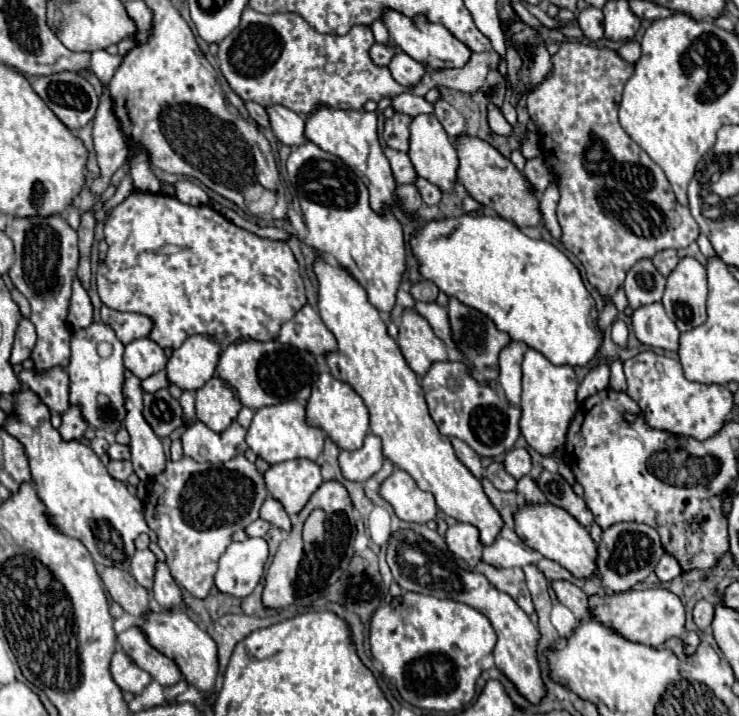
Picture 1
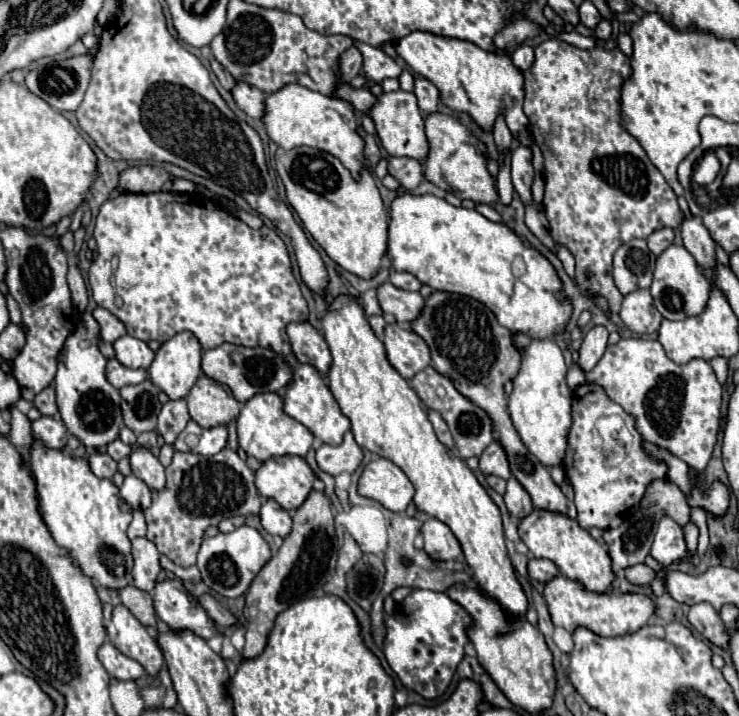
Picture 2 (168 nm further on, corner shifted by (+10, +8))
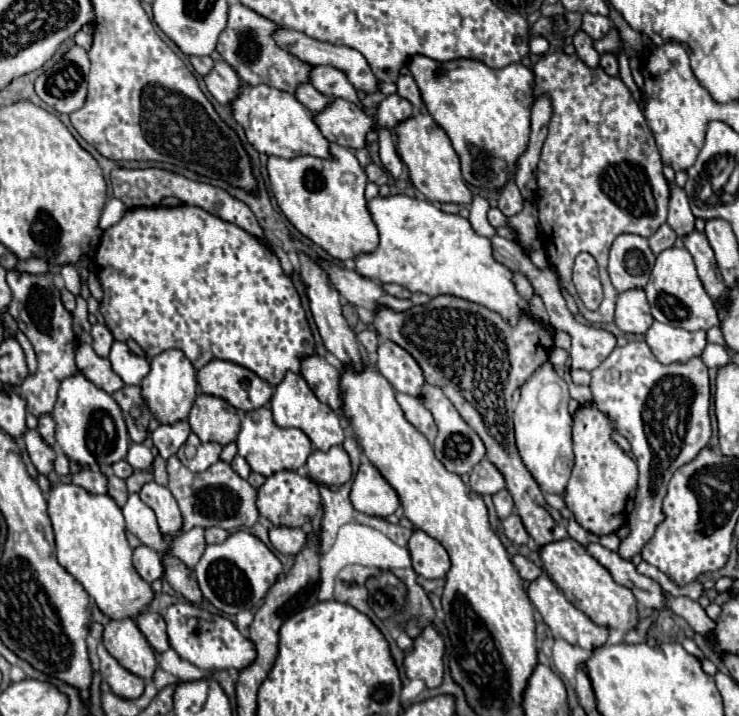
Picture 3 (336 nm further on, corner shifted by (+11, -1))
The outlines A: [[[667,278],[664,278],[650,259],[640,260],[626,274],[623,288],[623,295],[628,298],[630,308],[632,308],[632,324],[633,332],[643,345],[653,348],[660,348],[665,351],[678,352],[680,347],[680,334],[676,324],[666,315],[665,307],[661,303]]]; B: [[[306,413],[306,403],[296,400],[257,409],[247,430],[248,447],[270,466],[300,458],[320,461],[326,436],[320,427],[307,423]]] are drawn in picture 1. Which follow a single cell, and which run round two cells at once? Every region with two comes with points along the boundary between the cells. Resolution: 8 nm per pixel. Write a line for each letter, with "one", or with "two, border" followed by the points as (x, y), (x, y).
A: two, border (660, 302), (644, 304), (633, 310)
B: one

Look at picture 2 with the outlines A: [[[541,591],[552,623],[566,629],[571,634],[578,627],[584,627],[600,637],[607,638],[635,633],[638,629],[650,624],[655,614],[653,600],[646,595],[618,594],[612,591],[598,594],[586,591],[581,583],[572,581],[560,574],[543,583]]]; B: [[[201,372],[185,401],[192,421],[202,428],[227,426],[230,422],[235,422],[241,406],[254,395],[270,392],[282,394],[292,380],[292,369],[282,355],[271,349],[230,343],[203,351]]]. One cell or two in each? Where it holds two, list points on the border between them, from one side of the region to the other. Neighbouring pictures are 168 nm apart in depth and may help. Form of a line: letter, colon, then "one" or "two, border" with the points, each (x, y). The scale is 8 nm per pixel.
A: one
B: two, border (202, 374), (224, 384), (241, 405)

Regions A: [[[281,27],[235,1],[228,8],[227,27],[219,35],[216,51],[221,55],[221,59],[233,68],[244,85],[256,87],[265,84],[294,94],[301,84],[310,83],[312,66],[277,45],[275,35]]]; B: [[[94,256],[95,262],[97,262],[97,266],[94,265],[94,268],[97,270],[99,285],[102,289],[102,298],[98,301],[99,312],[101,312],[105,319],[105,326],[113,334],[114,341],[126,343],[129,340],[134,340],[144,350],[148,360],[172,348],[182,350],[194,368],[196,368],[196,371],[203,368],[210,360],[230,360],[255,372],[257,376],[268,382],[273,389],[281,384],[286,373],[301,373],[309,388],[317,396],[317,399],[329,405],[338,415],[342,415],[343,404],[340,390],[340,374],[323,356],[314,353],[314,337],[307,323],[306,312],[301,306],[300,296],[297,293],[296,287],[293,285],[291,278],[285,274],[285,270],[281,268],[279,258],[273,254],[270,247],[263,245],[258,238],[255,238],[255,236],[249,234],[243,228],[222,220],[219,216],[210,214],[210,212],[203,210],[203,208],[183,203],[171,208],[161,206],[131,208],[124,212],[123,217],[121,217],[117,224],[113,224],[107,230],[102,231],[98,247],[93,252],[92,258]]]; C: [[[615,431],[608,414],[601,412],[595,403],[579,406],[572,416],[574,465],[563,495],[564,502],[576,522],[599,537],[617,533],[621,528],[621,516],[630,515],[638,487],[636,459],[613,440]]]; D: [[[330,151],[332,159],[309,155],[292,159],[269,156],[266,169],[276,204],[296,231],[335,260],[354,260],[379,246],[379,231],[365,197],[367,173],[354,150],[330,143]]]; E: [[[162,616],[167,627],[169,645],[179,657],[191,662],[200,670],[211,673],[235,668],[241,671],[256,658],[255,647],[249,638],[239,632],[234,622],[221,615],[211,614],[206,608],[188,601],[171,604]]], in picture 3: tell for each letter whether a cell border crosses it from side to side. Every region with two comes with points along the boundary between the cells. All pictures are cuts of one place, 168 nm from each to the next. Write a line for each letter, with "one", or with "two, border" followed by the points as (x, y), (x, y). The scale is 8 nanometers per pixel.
A: one
B: two, border (314, 353), (305, 355), (299, 360), (300, 372)
C: one
D: one
E: one

